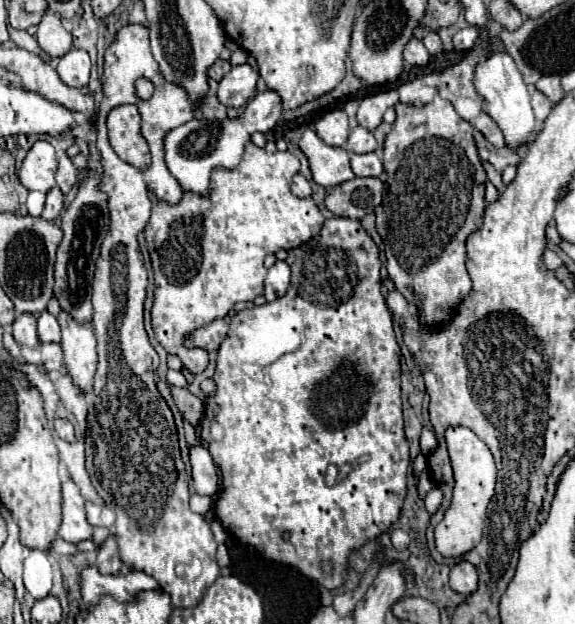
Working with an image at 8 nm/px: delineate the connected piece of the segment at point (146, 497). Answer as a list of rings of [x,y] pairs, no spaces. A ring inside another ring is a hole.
[[[125,25],[119,29],[115,41],[105,53],[105,67],[103,67],[105,83],[103,83],[103,103],[101,111],[97,115],[97,147],[101,153],[103,163],[103,181],[101,189],[109,195],[109,213],[111,213],[111,225],[109,233],[101,245],[101,255],[97,259],[95,279],[93,279],[93,327],[97,333],[97,353],[99,353],[99,367],[95,375],[93,395],[89,397],[89,415],[87,415],[87,469],[91,475],[91,481],[99,495],[105,499],[105,503],[115,509],[117,521],[115,521],[115,537],[119,545],[121,559],[137,571],[143,571],[151,575],[163,591],[171,595],[171,601],[175,607],[193,607],[197,601],[205,595],[205,589],[213,585],[213,581],[219,577],[219,565],[215,561],[217,553],[217,541],[213,537],[213,531],[209,523],[203,519],[203,515],[191,513],[189,509],[189,489],[187,489],[187,477],[185,477],[185,465],[179,455],[177,445],[177,431],[173,415],[163,401],[163,397],[157,391],[155,385],[155,369],[159,367],[159,355],[149,343],[147,331],[143,327],[143,303],[147,295],[147,271],[143,265],[143,255],[139,251],[137,235],[143,231],[145,223],[149,221],[151,211],[151,199],[149,191],[157,193],[161,199],[169,203],[179,203],[183,189],[179,181],[169,173],[165,163],[165,137],[169,131],[177,129],[185,121],[191,121],[195,117],[195,107],[185,91],[183,85],[167,83],[163,73],[157,67],[157,61],[151,55],[149,47],[149,29],[143,25]],[[145,77],[153,81],[155,93],[149,101],[143,101],[135,95],[133,81]],[[133,103],[137,105],[141,113],[141,133],[149,143],[153,161],[147,169],[137,169],[123,159],[117,157],[117,153],[111,149],[107,139],[107,113],[113,107]]]

